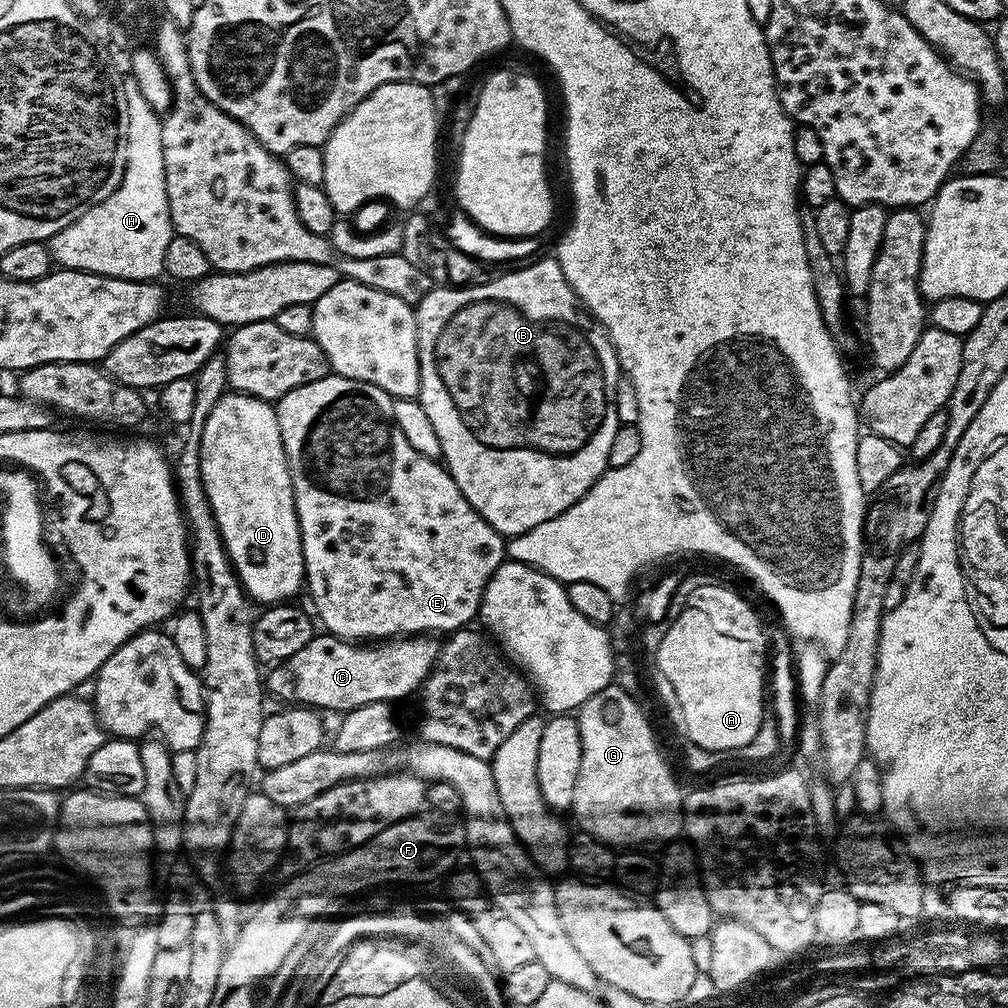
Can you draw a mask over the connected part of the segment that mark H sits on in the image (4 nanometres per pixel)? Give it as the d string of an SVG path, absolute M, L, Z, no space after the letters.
M128 78L123 86L126 94L126 166L122 182L110 198L85 210L73 224L54 234L47 245L60 268L152 282L164 271L166 246L170 246L174 235L166 198L166 170L162 166L161 117L143 98L138 82Z

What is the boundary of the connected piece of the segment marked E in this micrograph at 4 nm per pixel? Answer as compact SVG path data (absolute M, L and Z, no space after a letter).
M329 374L318 382L310 382L306 386L298 386L290 390L274 407L278 426L282 434L282 446L288 459L288 469L292 479L292 493L296 503L296 517L300 523L300 541L304 551L304 575L306 592L312 595L312 604L316 607L315 615L325 624L327 631L333 636L353 642L379 642L401 636L419 636L421 634L451 634L457 628L471 625L480 611L480 599L490 578L506 560L506 540L495 532L477 512L470 502L458 490L454 478L447 467L437 461L426 458L406 442L402 430L394 422L392 409L393 397L383 392L378 386L358 382L354 378Z

